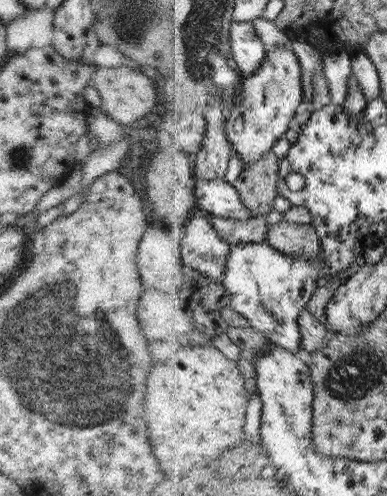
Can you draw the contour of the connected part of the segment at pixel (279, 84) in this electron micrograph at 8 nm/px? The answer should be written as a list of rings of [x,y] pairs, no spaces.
[[[279,46],[270,51],[266,62],[258,72],[244,78],[242,101],[227,119],[226,131],[234,151],[243,158],[248,166],[262,160],[278,140],[295,124],[298,108],[304,102],[304,84],[302,84],[302,66],[296,51],[289,46]]]

